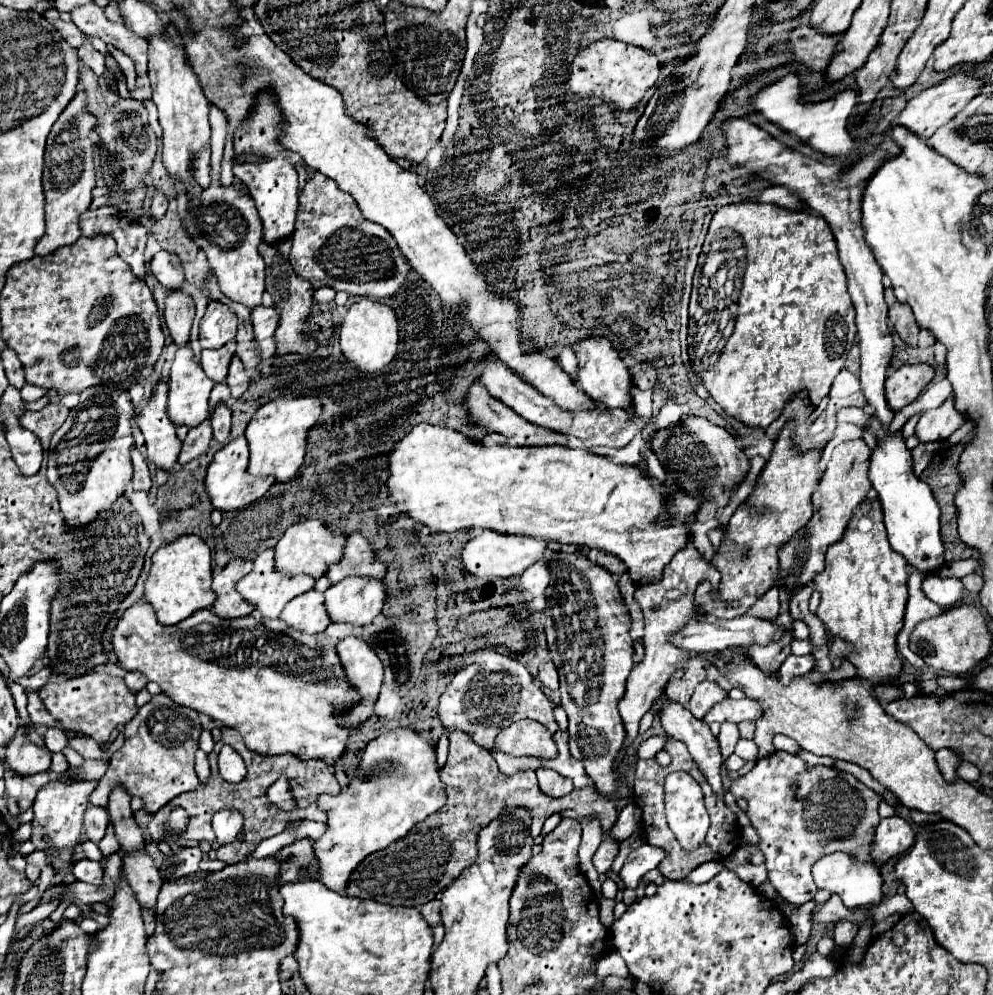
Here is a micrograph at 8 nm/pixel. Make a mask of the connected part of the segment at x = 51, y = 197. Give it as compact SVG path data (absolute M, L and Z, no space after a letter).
M78 90L74 100L64 108L64 112L54 122L48 140L46 140L46 154L44 154L44 194L46 194L46 232L36 244L36 254L46 256L60 246L74 244L80 238L78 216L90 206L92 202L92 188L96 182L94 170L94 144L88 138L90 132L96 128L94 116L86 112L86 92Z

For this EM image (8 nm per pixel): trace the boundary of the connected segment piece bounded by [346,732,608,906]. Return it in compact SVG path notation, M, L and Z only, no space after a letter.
M450 732L448 740L448 760L440 770L448 802L442 810L430 814L426 820L416 824L402 840L396 840L388 848L366 856L366 860L362 860L362 864L358 864L358 868L352 872L350 884L346 884L346 894L358 898L372 898L390 906L426 904L458 874L462 874L466 866L474 862L474 856L478 856L476 834L482 830L482 826L490 824L490 820L496 820L502 810L518 806L530 808L532 836L536 838L542 832L542 824L550 814L564 808L572 808L578 814L590 814L592 802L608 800L604 796L598 796L592 786L574 790L554 800L540 792L536 774L532 770L518 772L514 776L502 776L498 772L494 754L474 744L470 736L466 736L464 732Z

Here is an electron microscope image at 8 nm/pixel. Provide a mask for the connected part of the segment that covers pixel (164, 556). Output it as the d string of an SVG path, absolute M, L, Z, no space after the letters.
M184 534L172 540L170 544L160 546L152 554L150 574L144 582L144 598L152 604L156 618L164 626L178 624L190 614L202 608L210 608L216 600L216 594L210 588L212 566L210 566L210 548L198 536Z

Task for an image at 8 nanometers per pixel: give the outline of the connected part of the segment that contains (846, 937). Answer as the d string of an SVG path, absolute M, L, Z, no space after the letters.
M838 922L834 926L834 942L842 948L848 948L856 936L858 928L852 924L852 922Z

